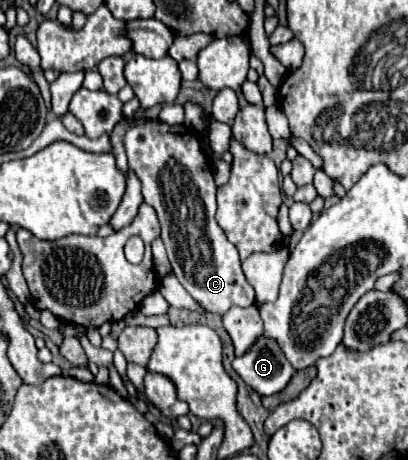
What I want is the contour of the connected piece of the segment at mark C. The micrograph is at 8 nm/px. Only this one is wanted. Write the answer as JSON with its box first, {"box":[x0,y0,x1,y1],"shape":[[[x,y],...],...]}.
{"box":[124,122,254,314],"shape":[[[164,122],[156,124],[142,124],[132,126],[124,140],[128,150],[128,166],[140,178],[144,202],[150,204],[160,220],[162,226],[162,240],[168,252],[168,260],[180,284],[186,292],[204,306],[206,312],[226,314],[232,306],[252,306],[254,304],[254,290],[242,274],[240,256],[232,242],[228,242],[222,228],[216,224],[216,184],[212,178],[212,170],[208,166],[206,156],[202,154],[200,142],[184,128],[184,126],[168,126]]]}

